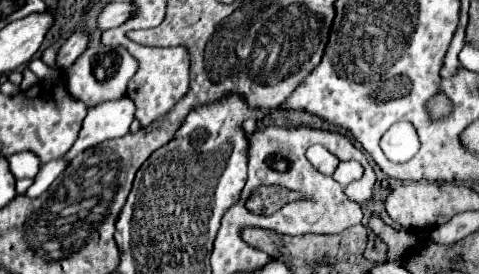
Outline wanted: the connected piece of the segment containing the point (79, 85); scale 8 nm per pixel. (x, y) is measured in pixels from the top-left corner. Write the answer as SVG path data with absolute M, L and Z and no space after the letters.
M88 46L86 52L82 52L76 62L64 72L64 80L68 92L90 108L104 100L122 98L126 94L126 84L134 76L136 68L138 62L122 46Z

